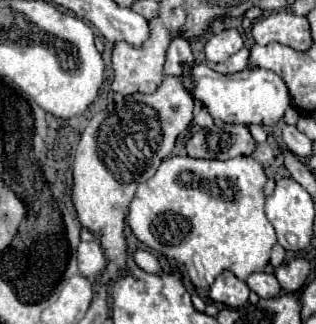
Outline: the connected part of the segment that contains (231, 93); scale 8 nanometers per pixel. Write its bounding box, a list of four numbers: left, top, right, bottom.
[185,62,289,126]

